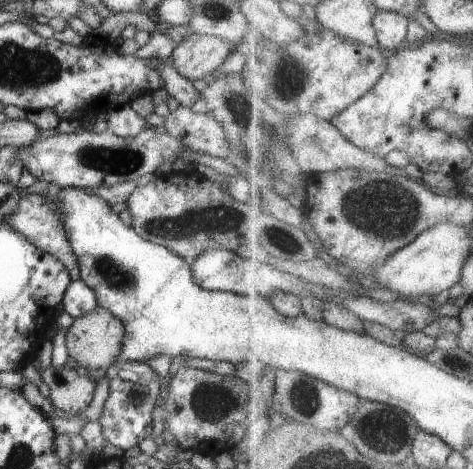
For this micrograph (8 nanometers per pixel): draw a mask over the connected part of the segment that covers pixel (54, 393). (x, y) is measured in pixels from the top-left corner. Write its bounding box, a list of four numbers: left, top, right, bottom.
[41,367,96,416]

